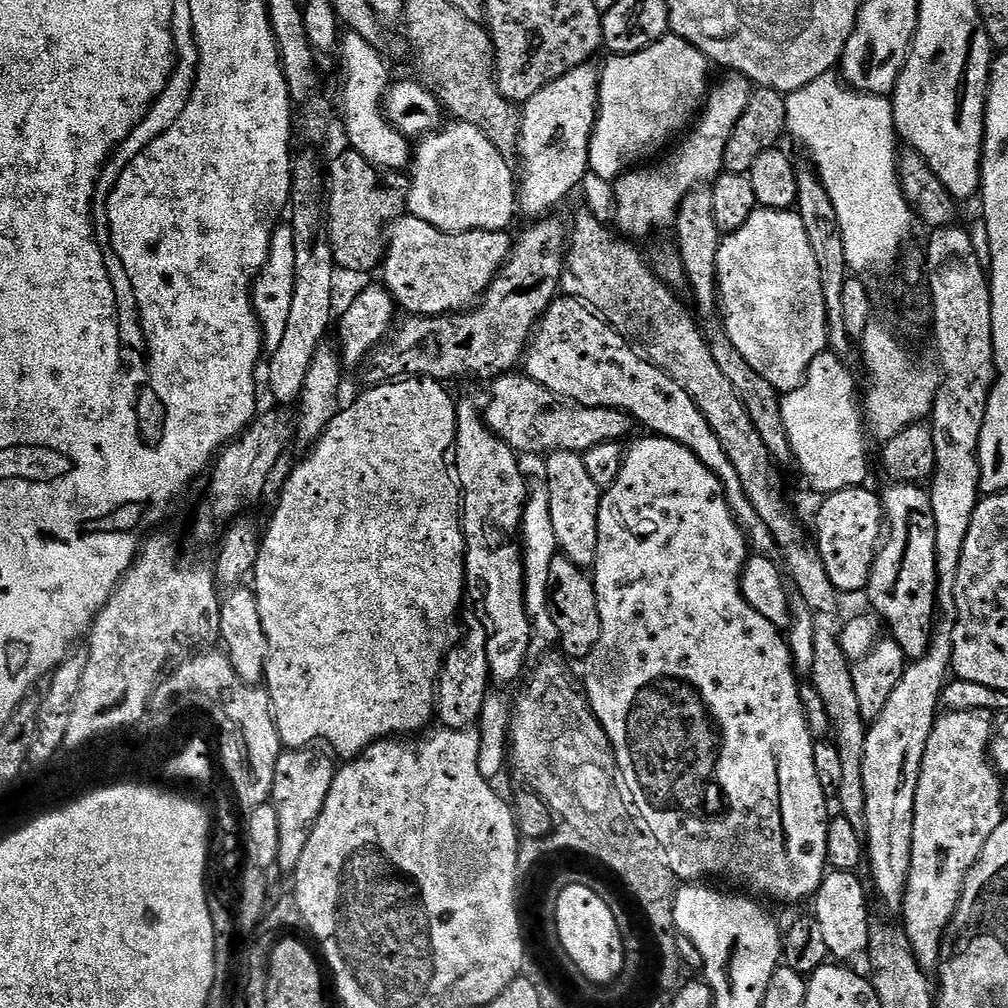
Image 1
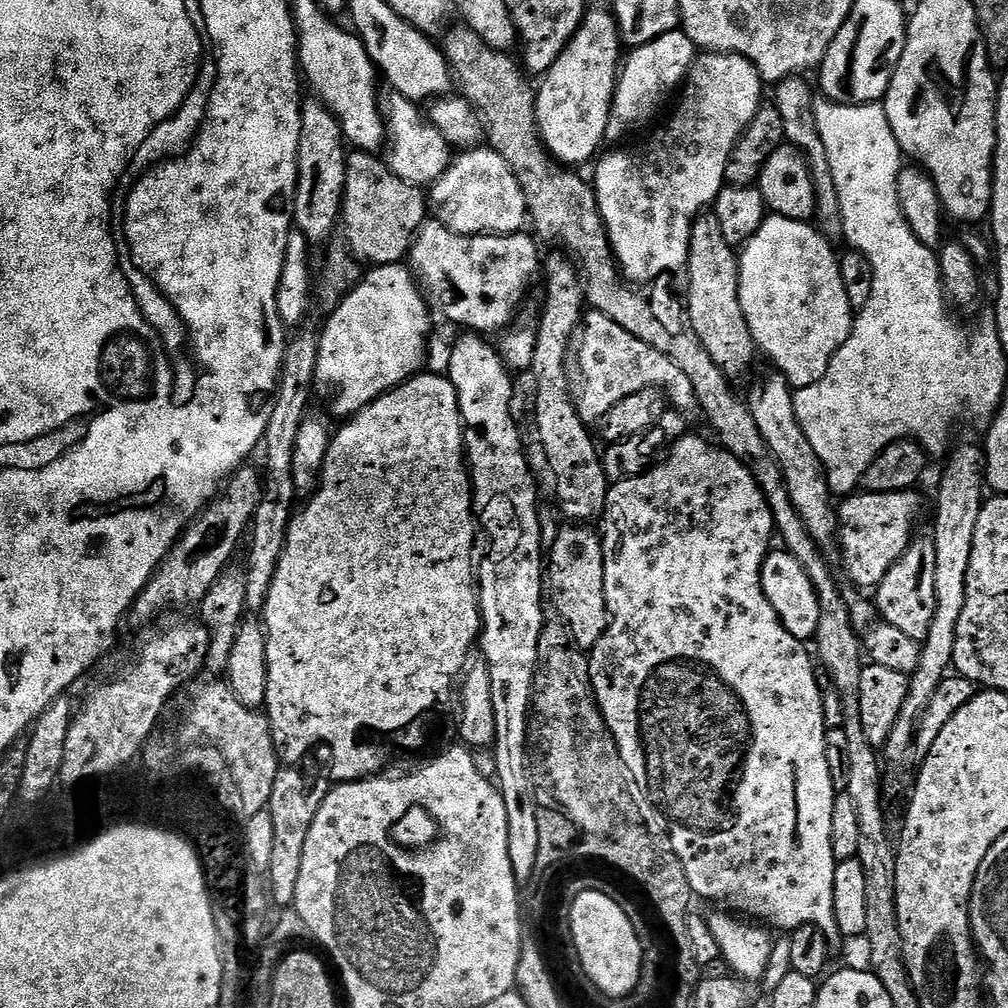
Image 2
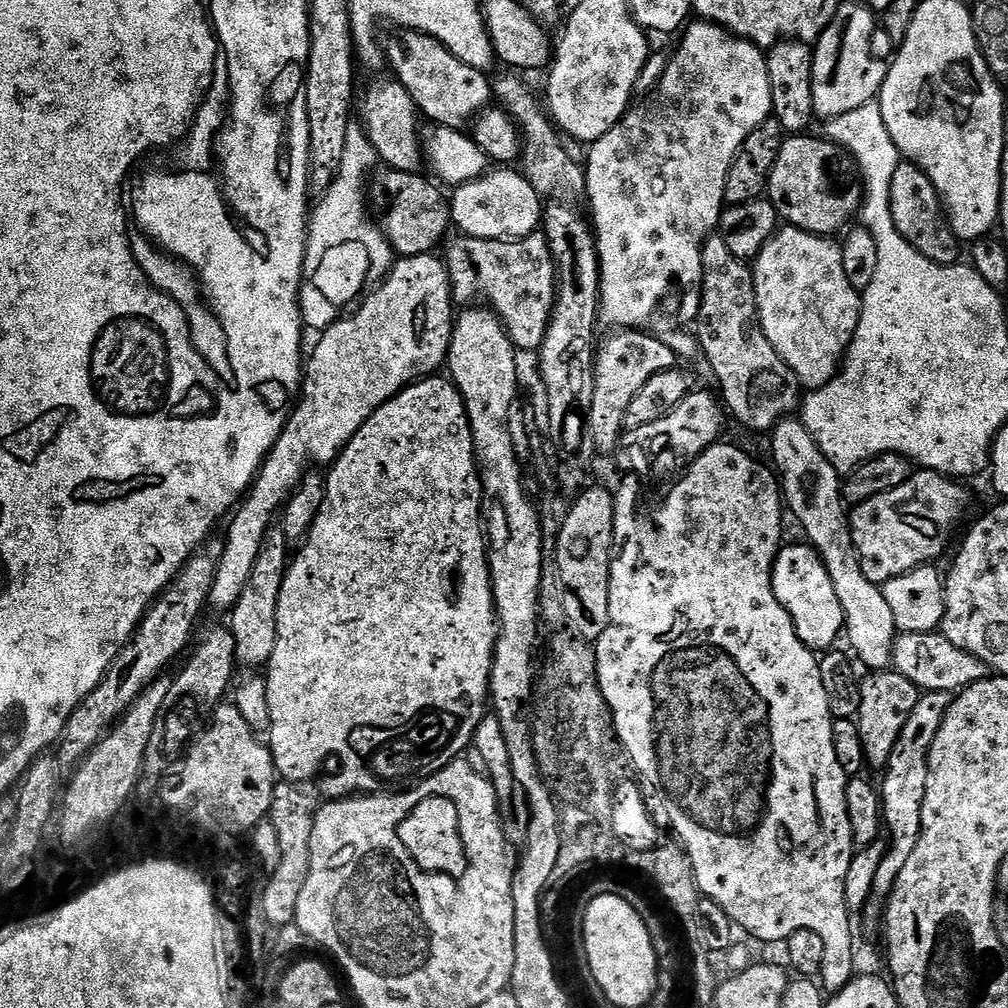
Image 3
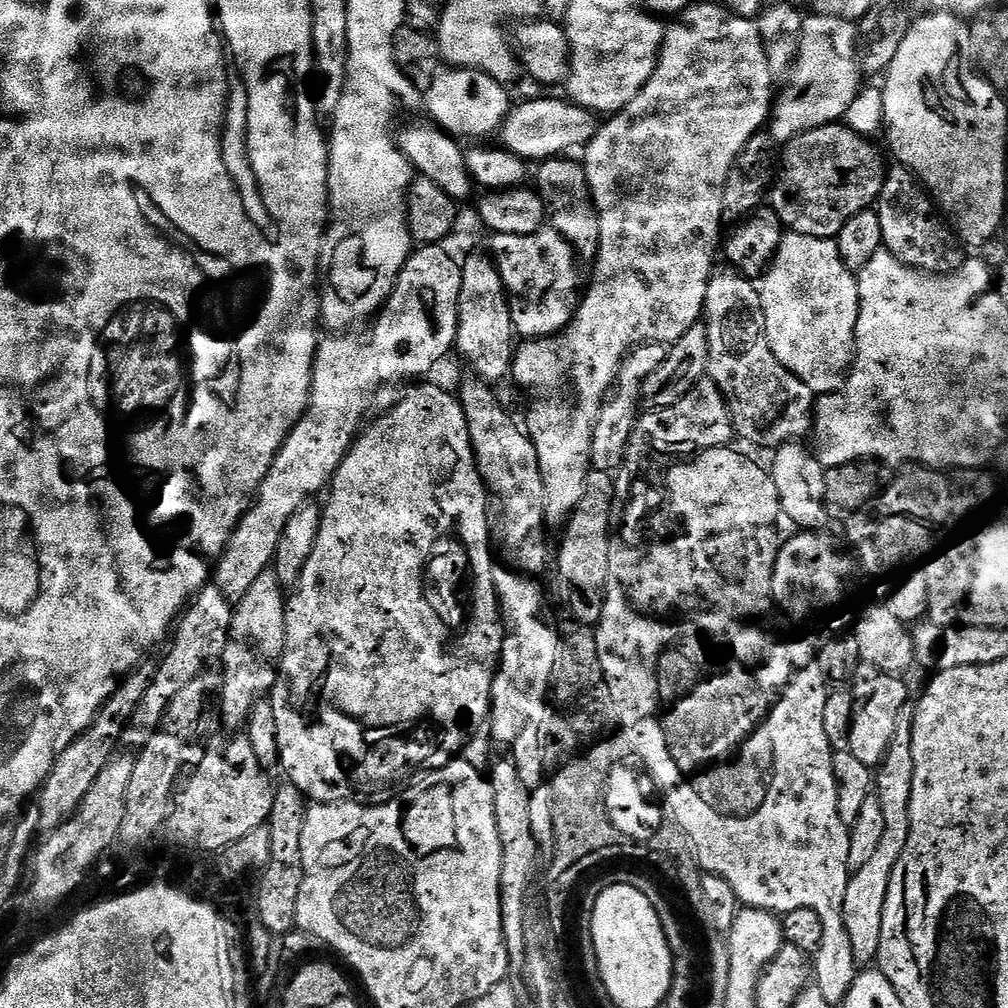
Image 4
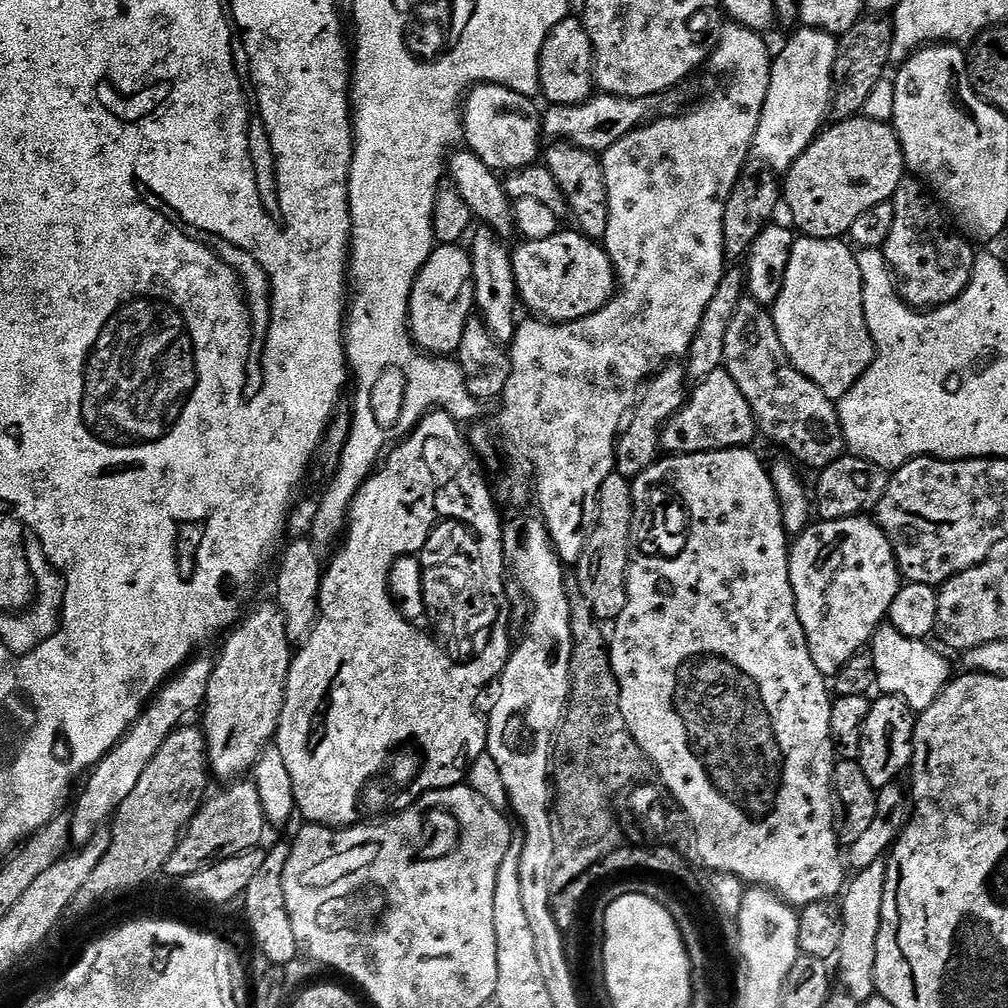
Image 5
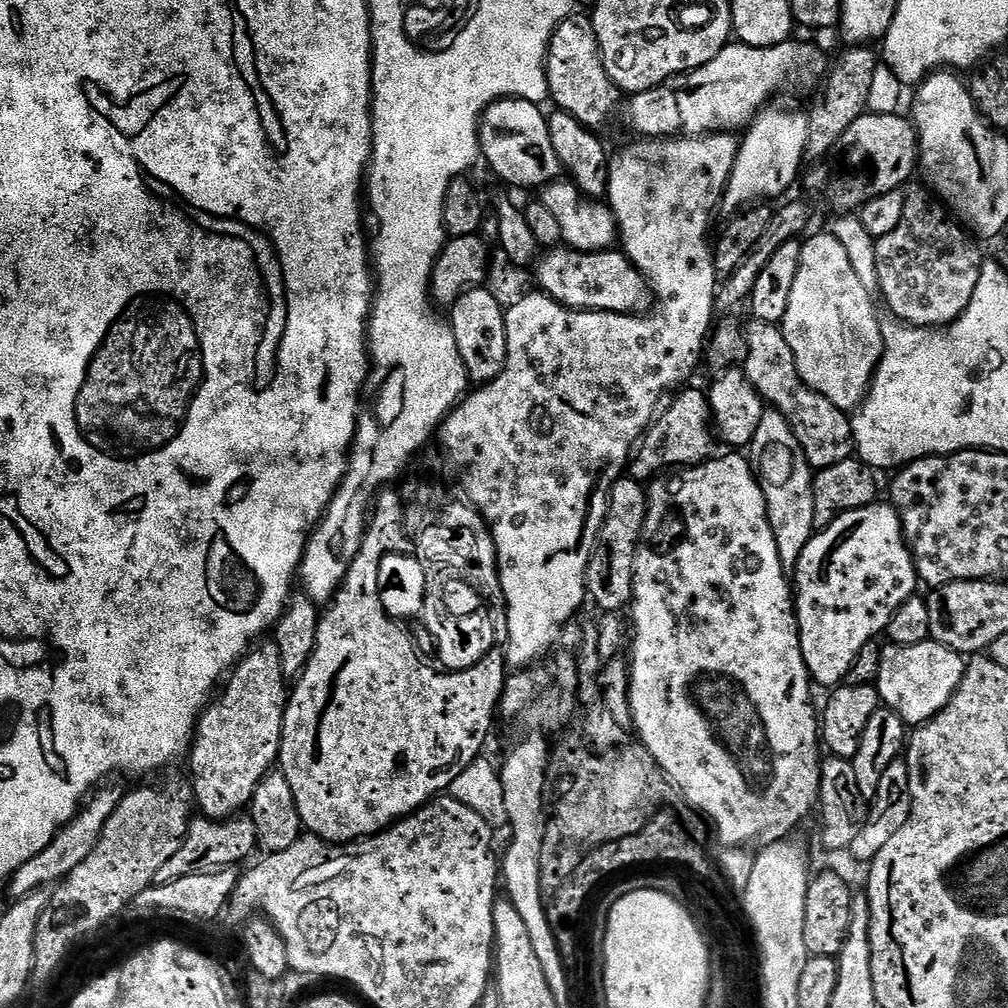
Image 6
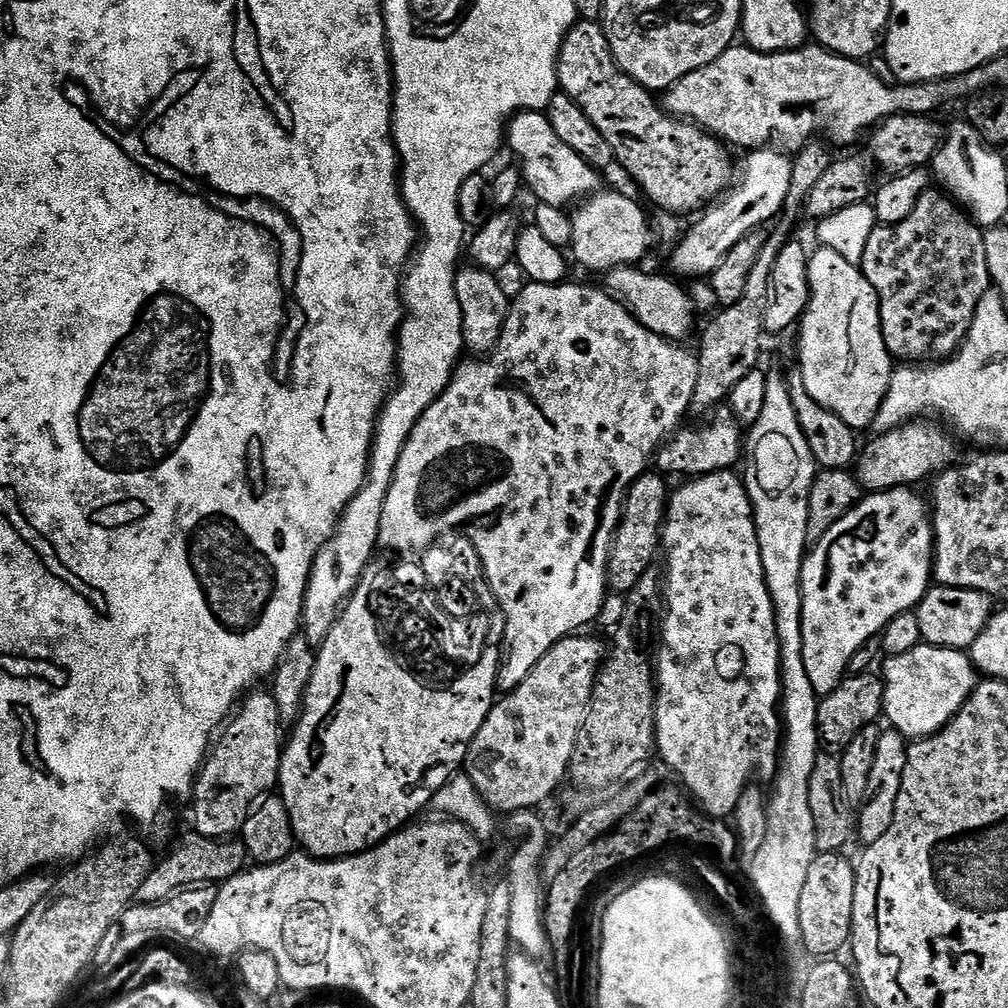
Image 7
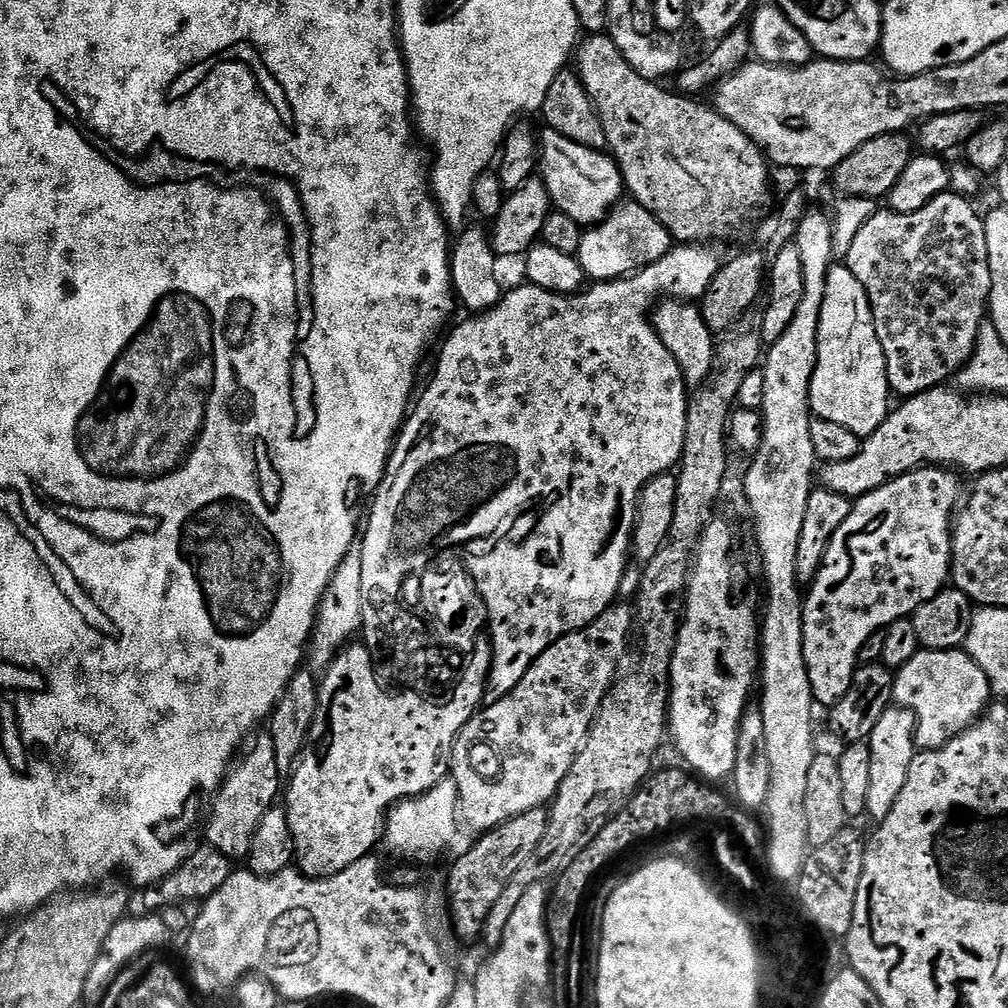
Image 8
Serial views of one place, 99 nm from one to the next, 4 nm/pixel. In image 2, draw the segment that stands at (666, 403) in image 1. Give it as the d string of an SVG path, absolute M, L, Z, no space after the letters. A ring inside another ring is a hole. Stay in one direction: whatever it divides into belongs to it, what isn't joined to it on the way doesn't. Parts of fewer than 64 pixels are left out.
M595 310L589 311L582 321L582 327L578 332L578 347L574 352L574 364L580 367L580 384L578 380L578 392L584 395L582 400L582 415L584 423L589 426L599 425L606 414L622 398L630 398L630 394L638 394L638 390L647 388L659 388L666 392L669 403L675 411L682 414L688 412L697 413L699 404L690 378L678 368L677 364L654 346L646 346L634 334L622 330L618 322L606 318L606 314Z

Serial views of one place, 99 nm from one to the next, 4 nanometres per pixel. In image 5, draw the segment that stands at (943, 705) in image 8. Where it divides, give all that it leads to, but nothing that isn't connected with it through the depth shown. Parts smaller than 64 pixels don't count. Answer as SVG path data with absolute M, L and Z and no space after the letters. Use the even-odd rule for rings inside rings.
M891 626L877 628L870 641L876 688L885 696L900 696L917 714L925 712L940 697L942 690L954 676L947 658L942 653L935 652L930 645L931 643L922 640L907 640Z

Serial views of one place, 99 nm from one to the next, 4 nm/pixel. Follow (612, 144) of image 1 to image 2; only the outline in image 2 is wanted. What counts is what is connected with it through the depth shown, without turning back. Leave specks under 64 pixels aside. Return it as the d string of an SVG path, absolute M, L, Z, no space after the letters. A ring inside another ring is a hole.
M683 30L662 34L662 38L654 38L654 42L646 46L631 49L623 61L620 79L616 81L607 139L620 140L631 128L640 128L643 124L650 123L659 114L660 107L677 95L697 57L696 45Z

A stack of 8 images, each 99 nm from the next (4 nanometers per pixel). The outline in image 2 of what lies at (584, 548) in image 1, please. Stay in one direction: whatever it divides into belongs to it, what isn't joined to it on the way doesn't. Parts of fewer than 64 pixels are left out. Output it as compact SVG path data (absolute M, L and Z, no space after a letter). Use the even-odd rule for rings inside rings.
M560 252L549 260L547 257L542 268L543 275L548 275L548 285L544 288L544 308L540 312L540 329L530 369L531 375L536 375L536 432L540 435L548 468L556 479L556 500L561 514L568 519L565 521L592 522L595 516L596 519L603 517L610 483L604 473L601 449L596 449L597 441L594 436L592 441L589 425L584 423L577 401L576 404L572 401L574 384L568 381L570 349L586 315L586 301L579 268Z

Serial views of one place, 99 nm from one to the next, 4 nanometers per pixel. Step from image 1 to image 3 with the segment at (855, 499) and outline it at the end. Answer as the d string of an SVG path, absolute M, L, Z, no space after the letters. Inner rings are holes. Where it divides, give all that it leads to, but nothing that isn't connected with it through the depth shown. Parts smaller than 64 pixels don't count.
M927 470L913 471L912 477L898 490L890 490L878 498L870 498L866 502L855 505L850 512L852 537L854 546L858 550L858 558L862 562L862 574L870 582L883 586L887 580L898 578L923 564L932 564L948 548L956 527L964 520L968 512L968 492L963 488L963 483L943 476L941 472Z

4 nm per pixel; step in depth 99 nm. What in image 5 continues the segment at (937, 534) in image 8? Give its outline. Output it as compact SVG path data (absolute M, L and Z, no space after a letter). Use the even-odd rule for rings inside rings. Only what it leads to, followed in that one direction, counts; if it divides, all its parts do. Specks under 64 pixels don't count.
M867 515L841 520L820 520L795 537L788 557L790 586L794 590L798 618L806 634L810 658L825 678L835 678L838 670L854 658L854 654L869 647L876 629L887 621L888 611L902 586L896 555L875 519Z

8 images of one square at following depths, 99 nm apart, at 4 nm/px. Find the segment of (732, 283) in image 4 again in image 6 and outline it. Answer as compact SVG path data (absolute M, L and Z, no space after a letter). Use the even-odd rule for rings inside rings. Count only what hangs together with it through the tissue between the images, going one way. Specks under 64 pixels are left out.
M757 319L751 323L744 330L746 353L742 367L746 378L750 378L754 390L758 390L765 405L781 412L786 418L790 430L794 430L794 438L798 438L798 446L802 446L802 454L806 454L808 465L819 470L853 459L852 421L849 413L834 406L830 398L818 394L800 379L794 350L790 350L780 324L767 324Z

